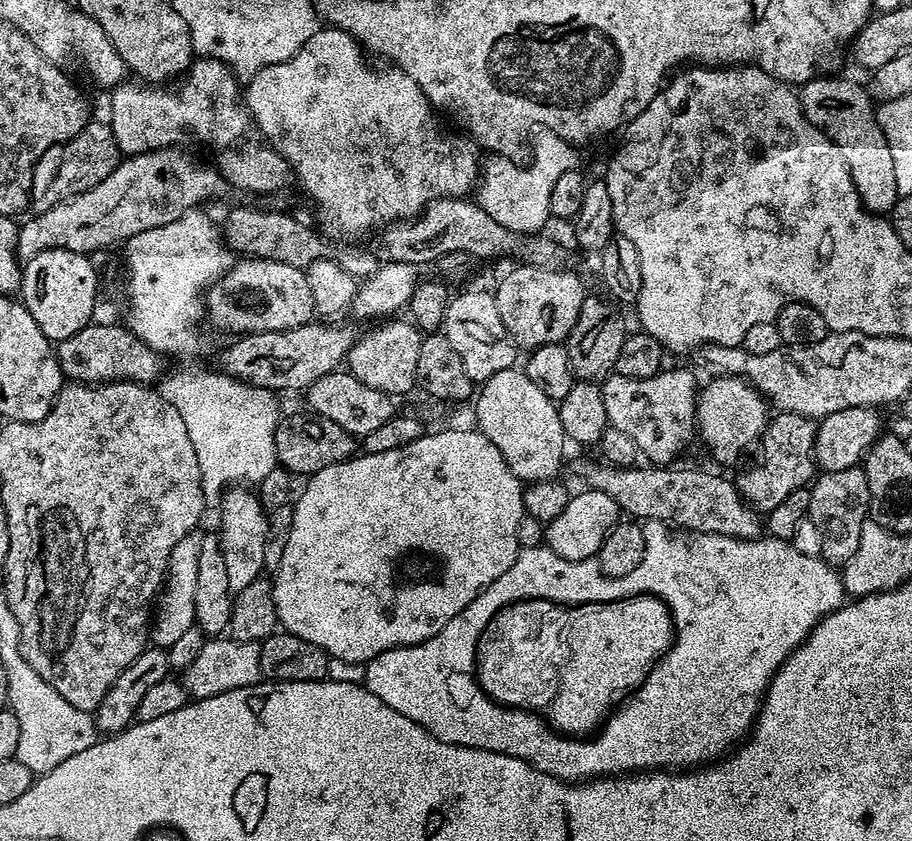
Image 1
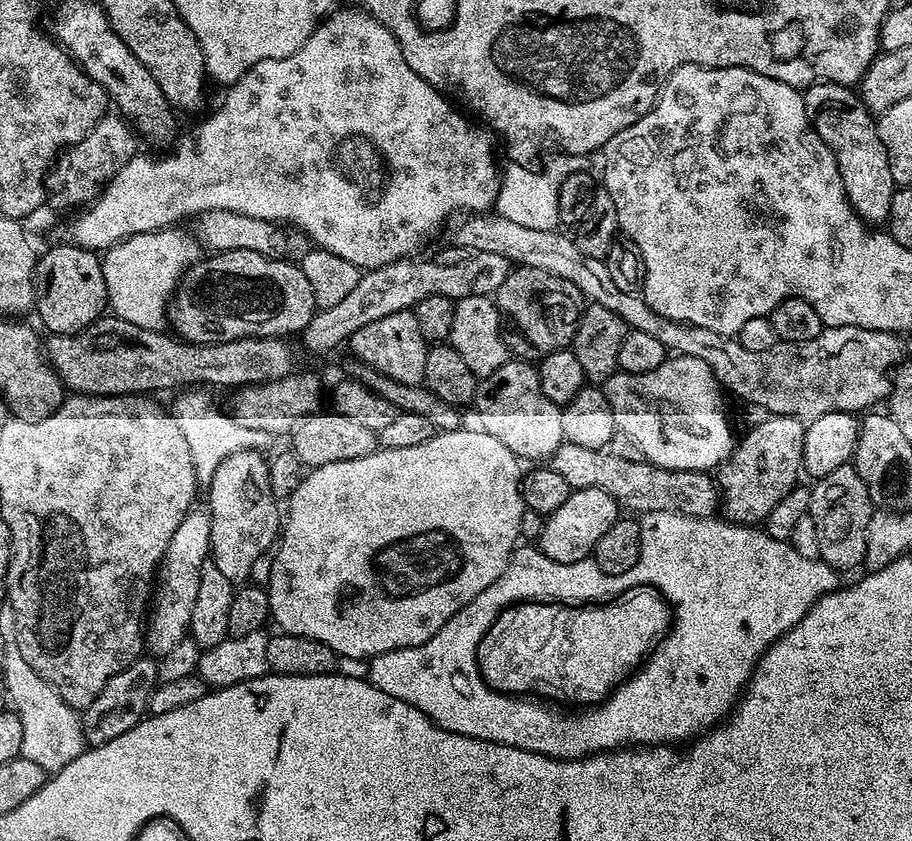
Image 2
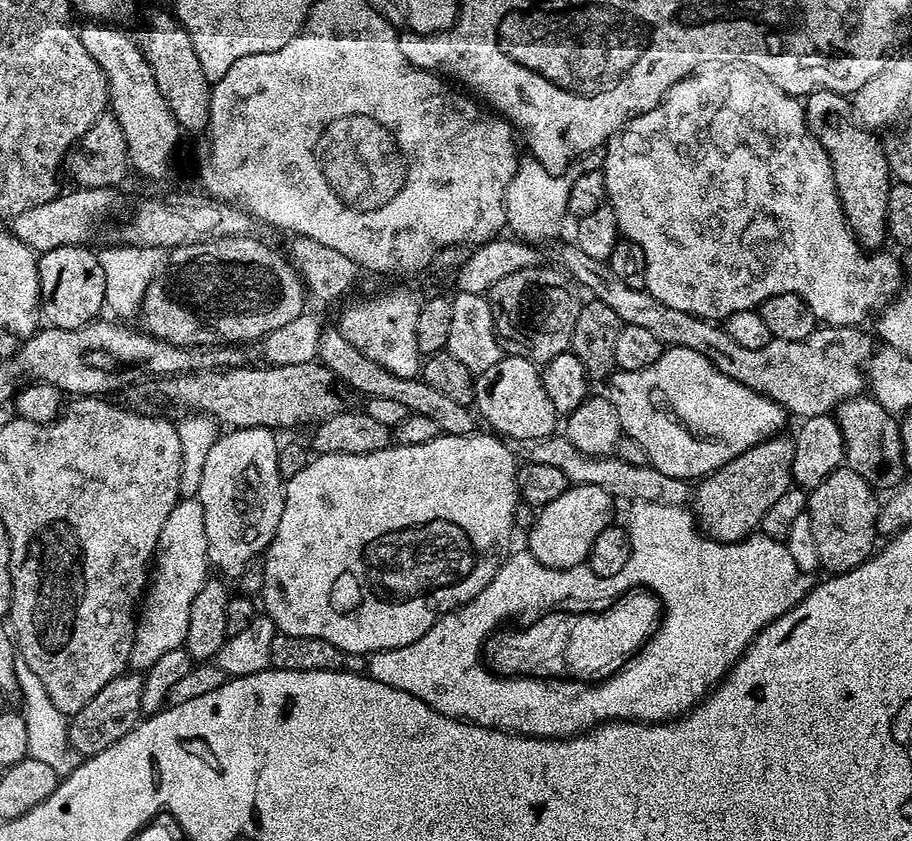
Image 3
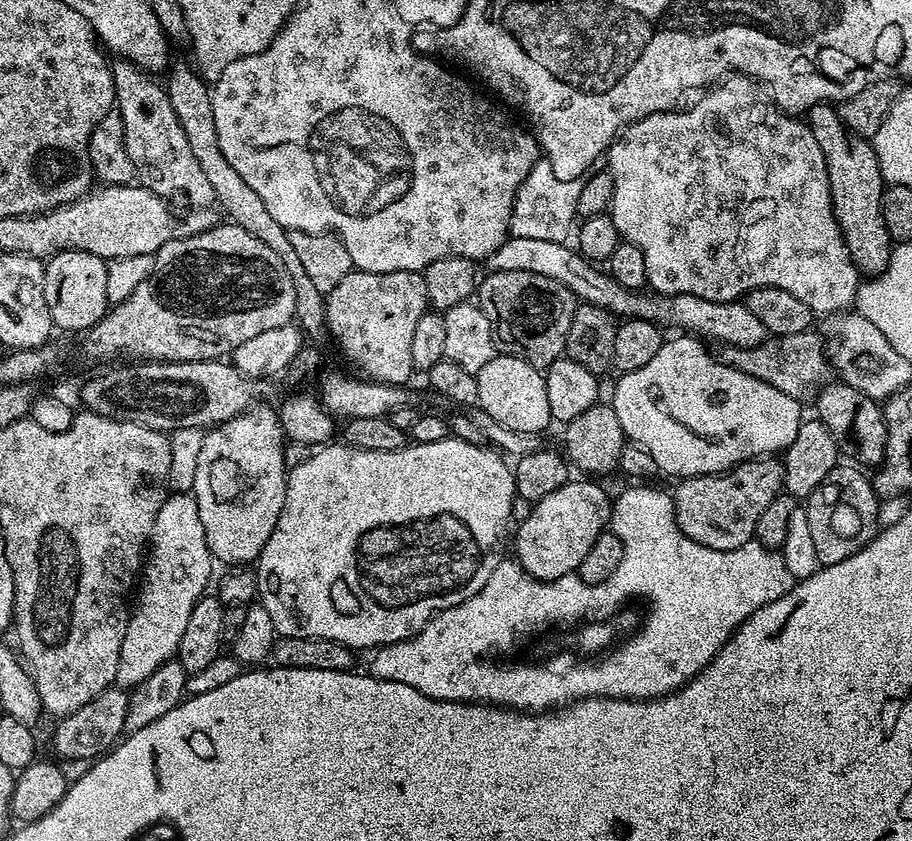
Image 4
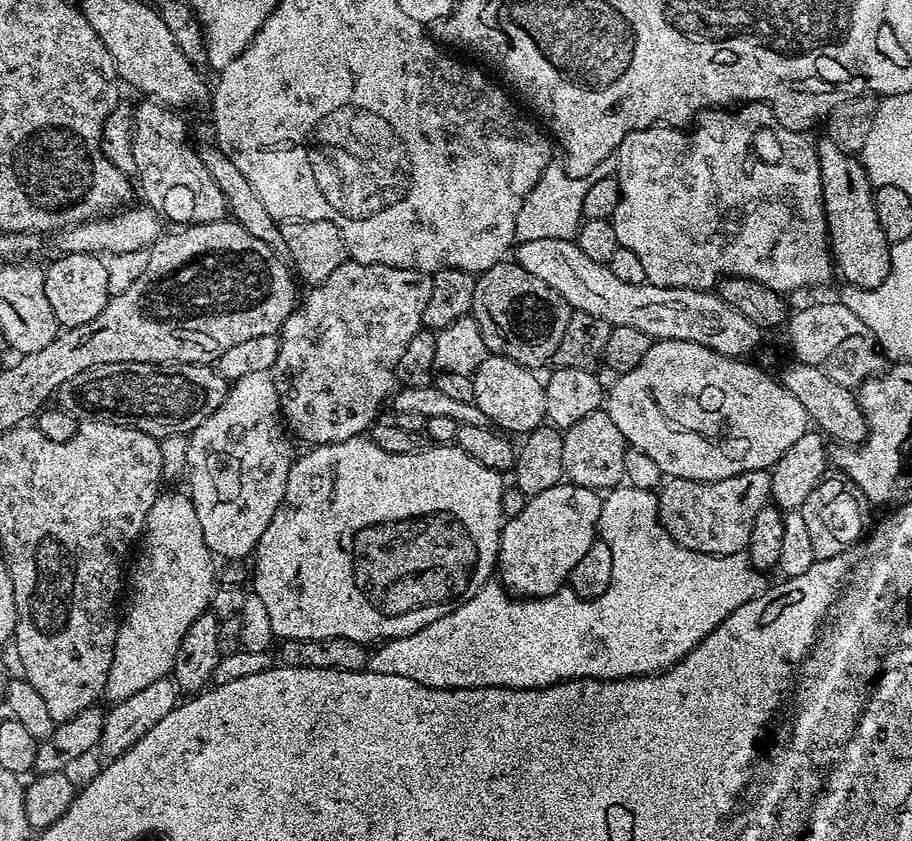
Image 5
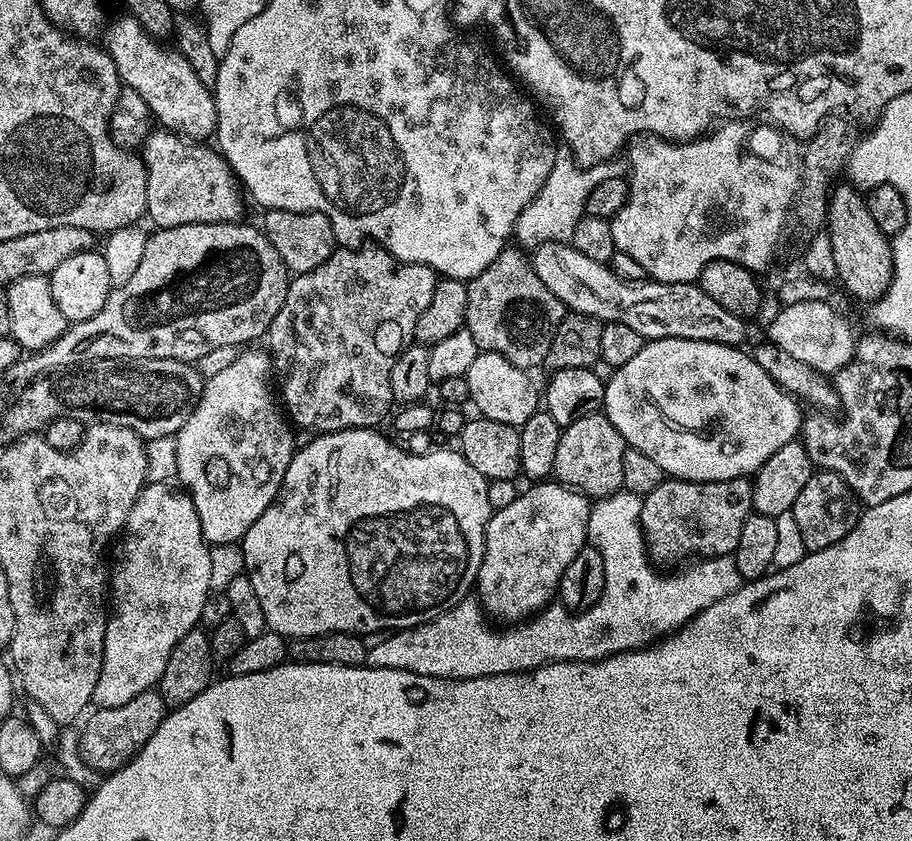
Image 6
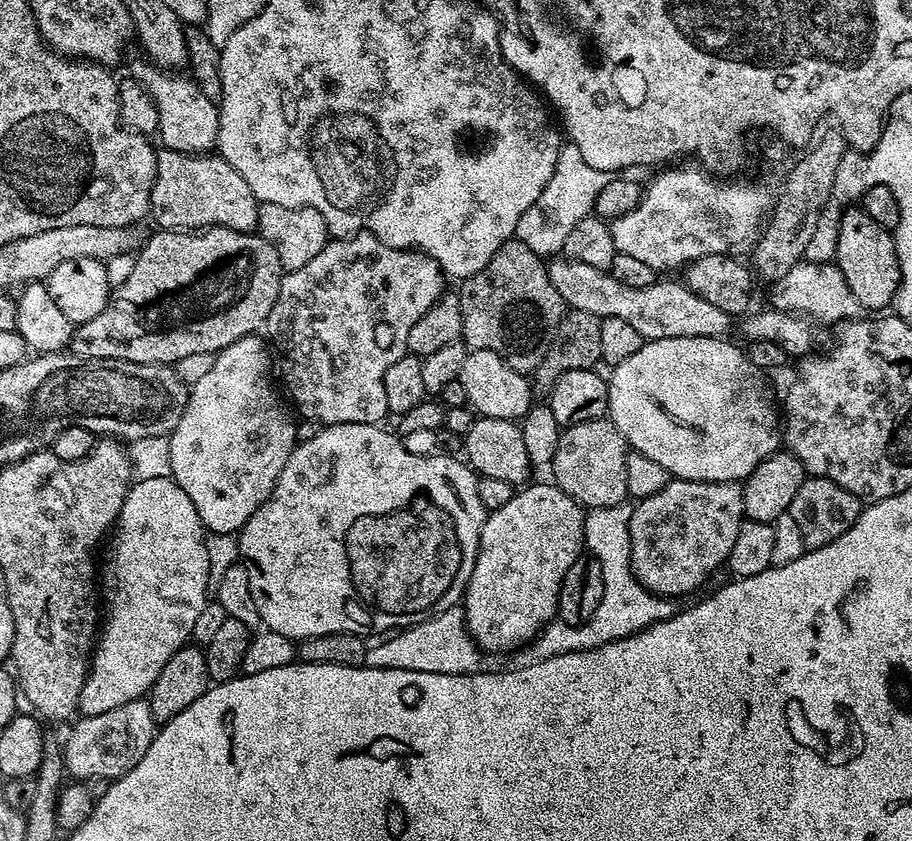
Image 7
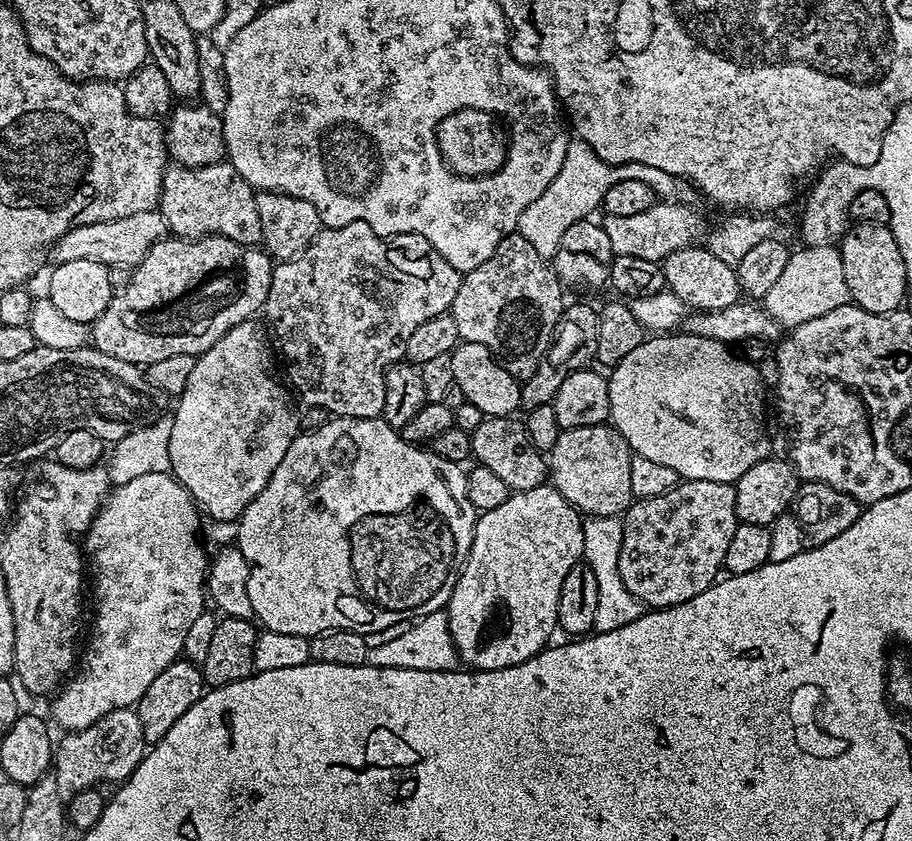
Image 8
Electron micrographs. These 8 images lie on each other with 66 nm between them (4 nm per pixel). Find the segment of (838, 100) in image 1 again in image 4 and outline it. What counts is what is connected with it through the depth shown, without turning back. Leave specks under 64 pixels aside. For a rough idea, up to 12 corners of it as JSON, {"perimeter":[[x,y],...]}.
{"perimeter":[[831,103],[806,123],[826,162],[830,202],[856,271],[875,278],[894,247],[886,181],[867,139]]}

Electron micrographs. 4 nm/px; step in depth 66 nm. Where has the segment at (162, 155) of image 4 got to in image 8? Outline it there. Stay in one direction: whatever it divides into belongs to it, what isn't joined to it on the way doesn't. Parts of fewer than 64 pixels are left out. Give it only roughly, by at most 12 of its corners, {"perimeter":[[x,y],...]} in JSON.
{"perimeter":[[227,162],[164,170],[169,233],[259,245],[256,192]]}

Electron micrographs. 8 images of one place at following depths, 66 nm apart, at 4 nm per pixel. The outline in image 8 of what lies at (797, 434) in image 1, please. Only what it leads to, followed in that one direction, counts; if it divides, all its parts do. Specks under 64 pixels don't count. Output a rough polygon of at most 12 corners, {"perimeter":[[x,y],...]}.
{"perimeter":[[684,480],[622,517],[622,586],[655,610],[721,575],[735,487]]}

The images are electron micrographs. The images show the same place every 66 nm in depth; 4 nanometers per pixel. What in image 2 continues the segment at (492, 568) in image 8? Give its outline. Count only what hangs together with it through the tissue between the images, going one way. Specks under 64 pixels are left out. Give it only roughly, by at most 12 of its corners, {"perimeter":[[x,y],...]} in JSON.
{"perimeter":[[578,489],[548,515],[538,547],[554,562],[589,559],[622,508]]}

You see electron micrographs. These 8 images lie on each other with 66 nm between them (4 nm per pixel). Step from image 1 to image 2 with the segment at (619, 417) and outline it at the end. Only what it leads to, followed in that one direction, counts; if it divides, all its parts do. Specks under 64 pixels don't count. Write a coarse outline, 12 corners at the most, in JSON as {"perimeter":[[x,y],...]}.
{"perimeter":[[698,358],[604,381],[654,466],[716,470],[738,443]]}

